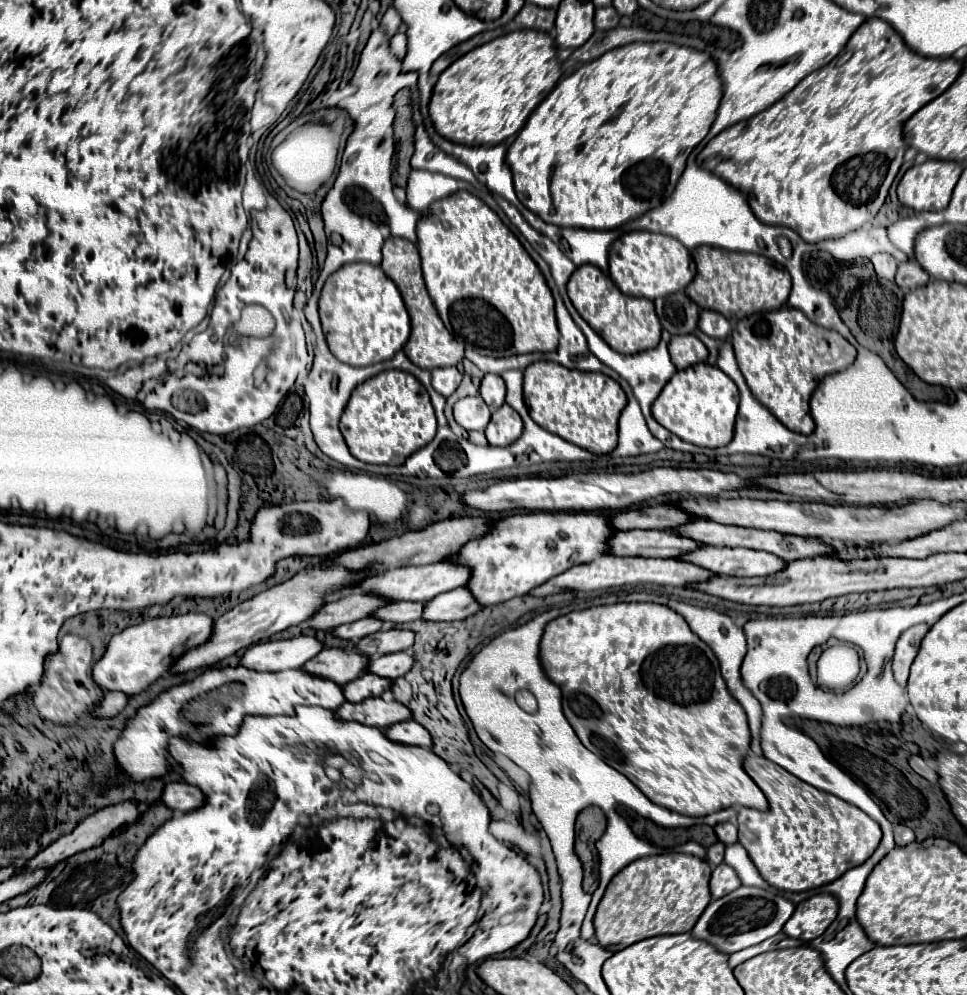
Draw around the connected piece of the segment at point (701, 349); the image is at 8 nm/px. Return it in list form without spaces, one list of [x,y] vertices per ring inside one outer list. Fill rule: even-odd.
[[[675,335],[669,343],[669,355],[677,369],[687,369],[699,361],[707,361],[707,347],[695,335]]]

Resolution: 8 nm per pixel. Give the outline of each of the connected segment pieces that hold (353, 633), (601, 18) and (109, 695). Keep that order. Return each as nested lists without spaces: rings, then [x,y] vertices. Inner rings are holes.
[[[365,617],[365,619],[359,619],[355,623],[347,623],[347,625],[333,629],[333,635],[341,637],[341,639],[363,639],[367,635],[377,633],[383,625],[385,625],[385,621],[381,621],[377,617]]]
[[[613,5],[597,9],[597,13],[595,13],[595,27],[597,29],[605,31],[605,29],[613,29],[617,25],[619,25],[619,13],[615,11]]]
[[[107,691],[105,697],[103,697],[103,703],[95,709],[95,715],[99,717],[113,717],[117,713],[121,713],[127,705],[129,697],[121,691]]]

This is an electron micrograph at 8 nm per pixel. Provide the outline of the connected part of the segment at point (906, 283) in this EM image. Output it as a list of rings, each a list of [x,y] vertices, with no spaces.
[[[905,261],[899,263],[897,275],[895,275],[895,283],[903,289],[917,289],[921,285],[925,285],[929,281],[929,273],[917,263],[917,261]]]

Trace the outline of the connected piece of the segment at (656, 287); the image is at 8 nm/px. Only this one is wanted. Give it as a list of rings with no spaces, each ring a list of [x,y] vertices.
[[[631,231],[621,235],[611,245],[609,275],[625,295],[645,297],[653,301],[661,295],[683,291],[693,281],[696,265],[691,252],[673,237],[649,231]]]

